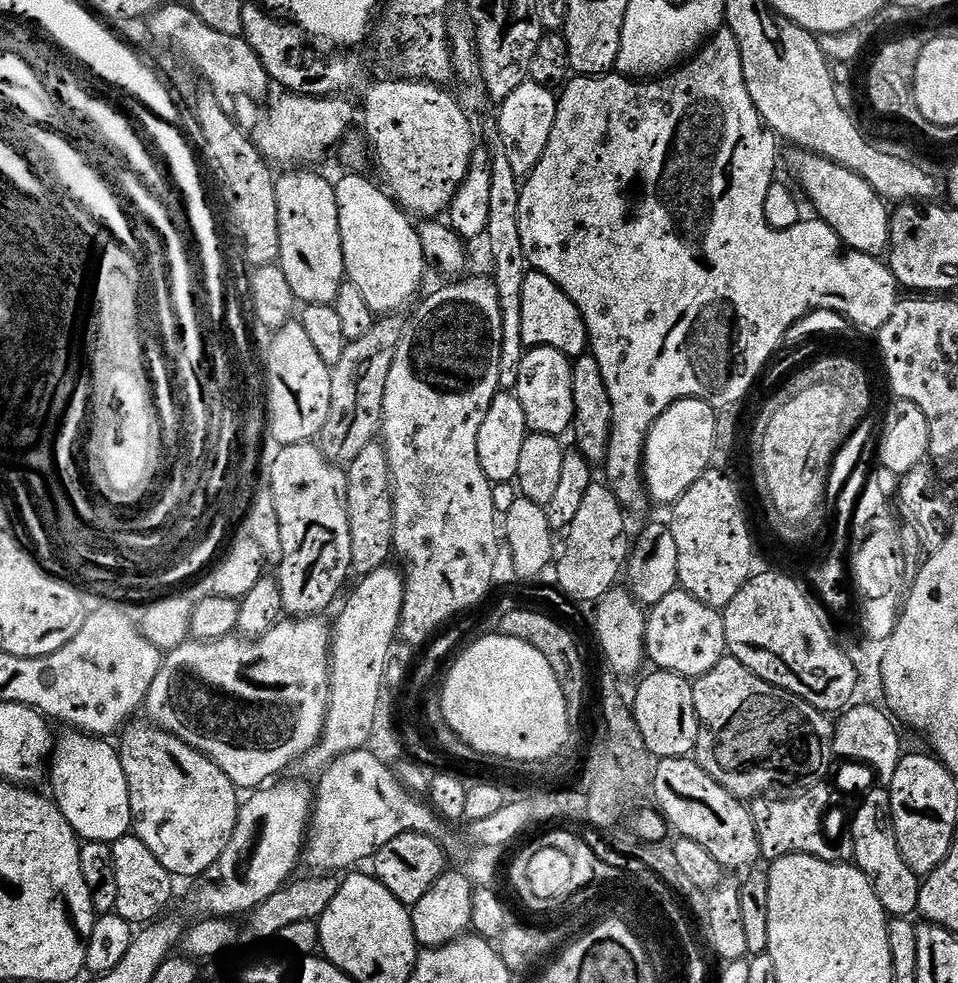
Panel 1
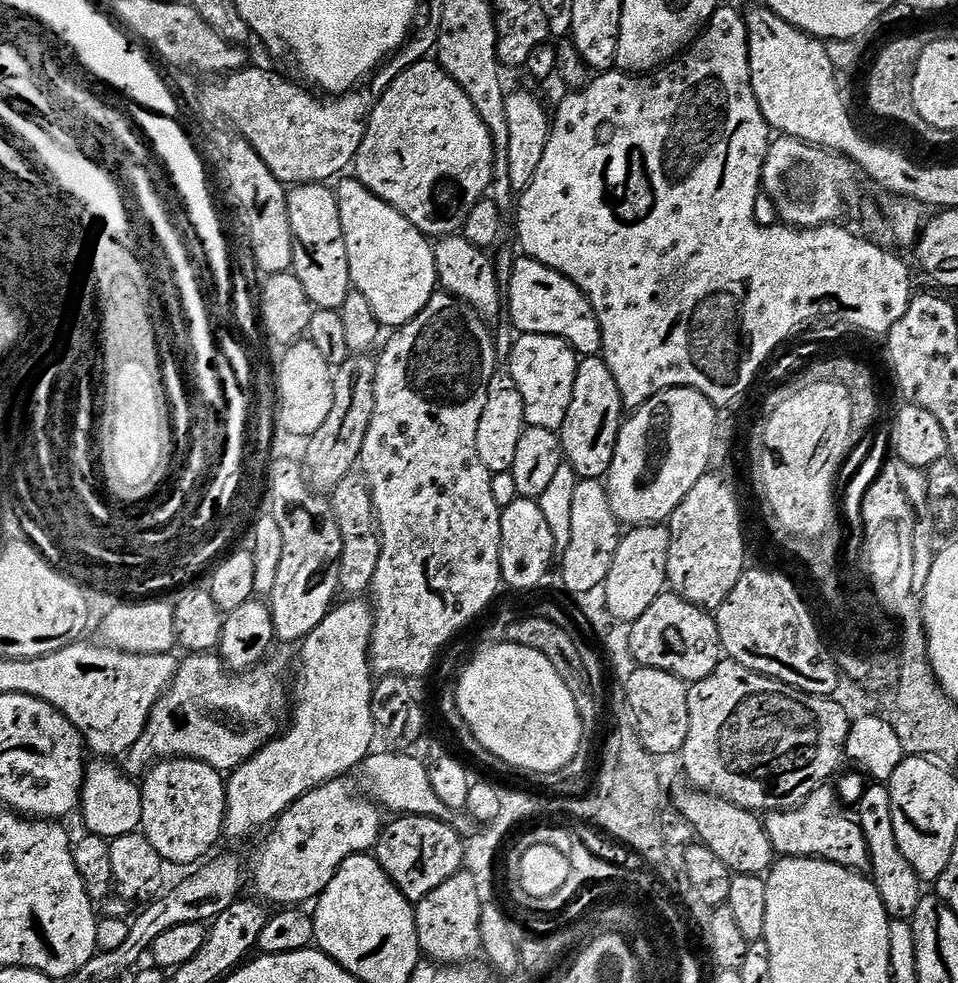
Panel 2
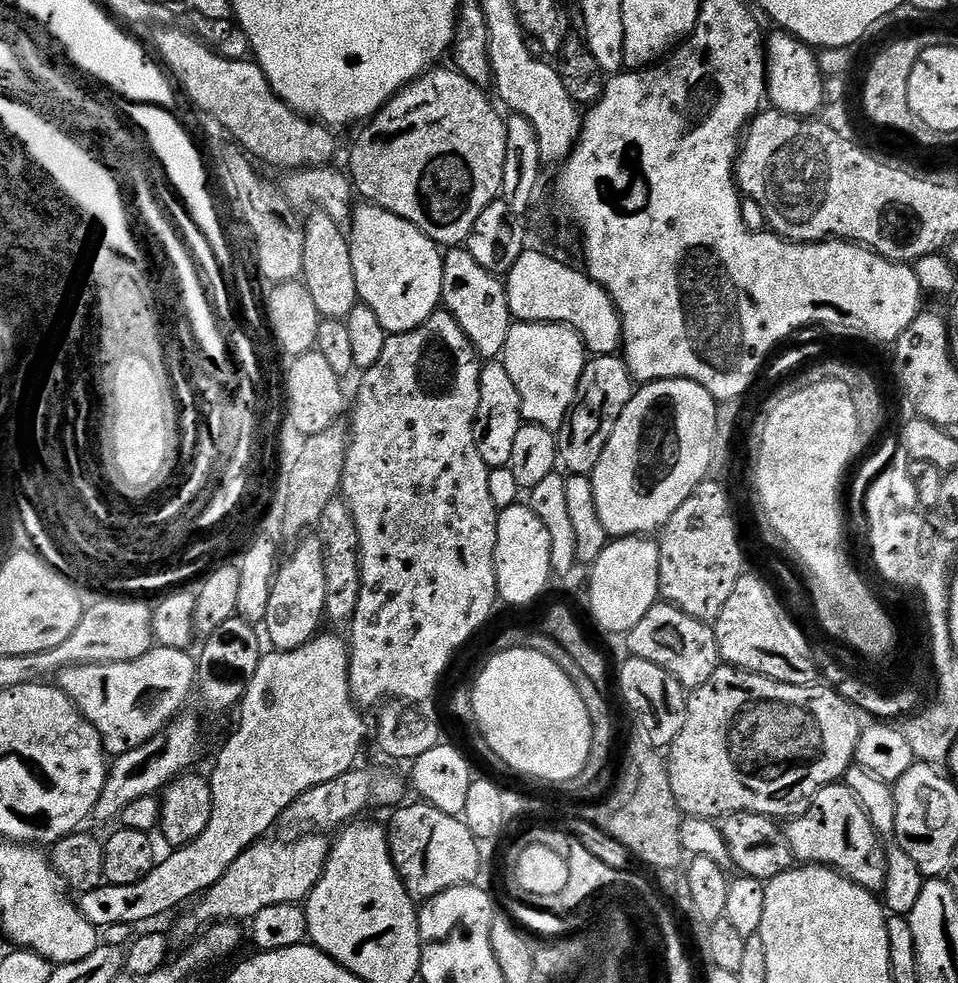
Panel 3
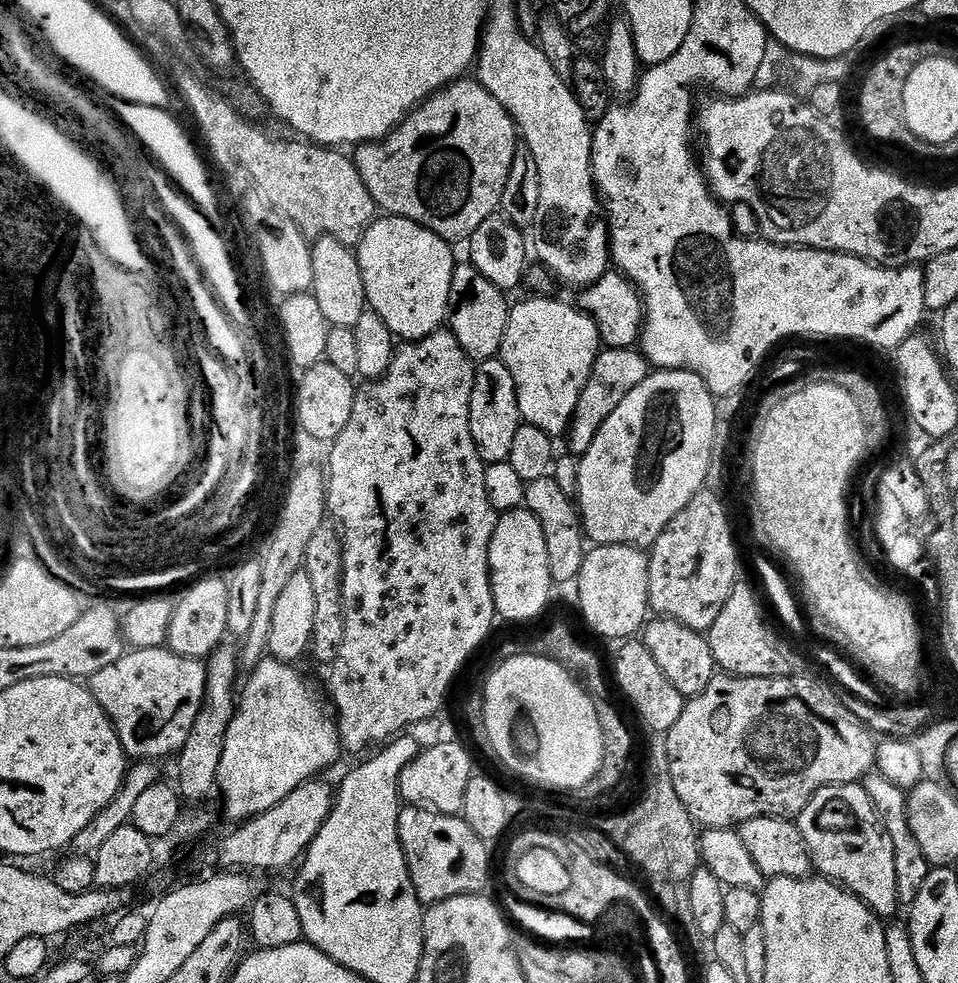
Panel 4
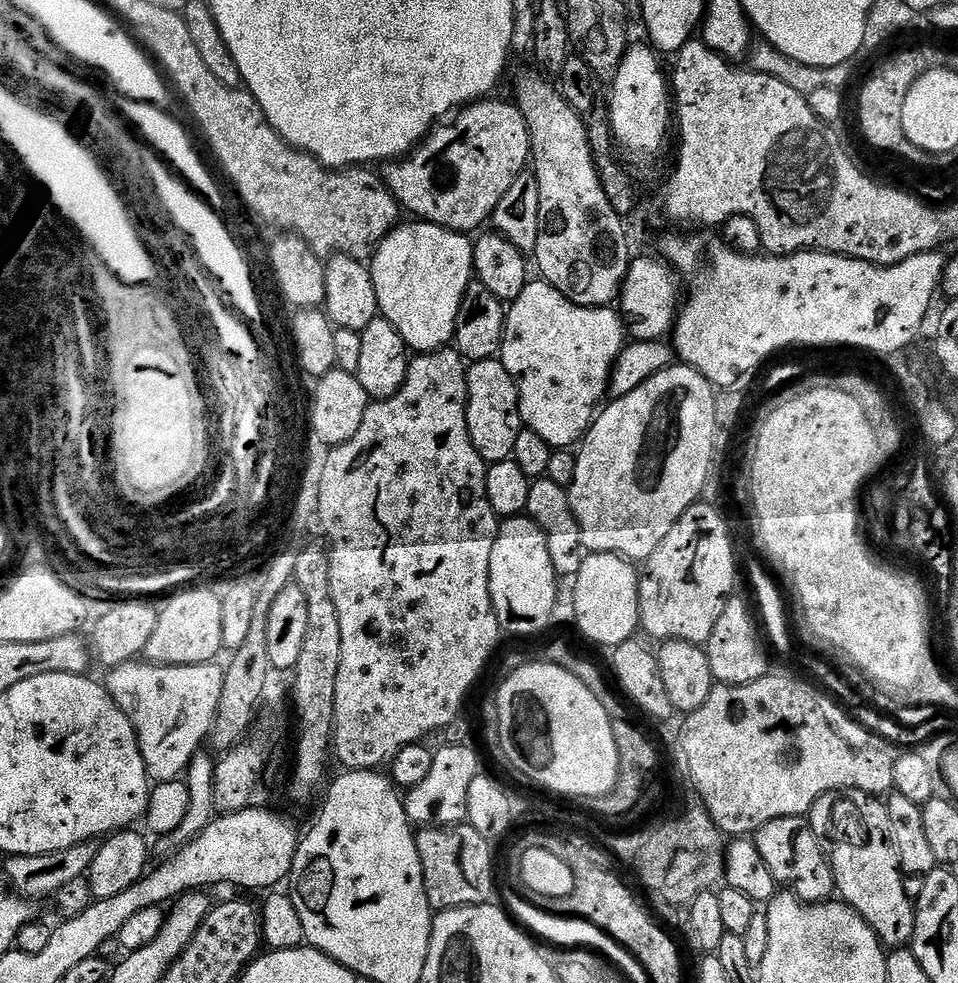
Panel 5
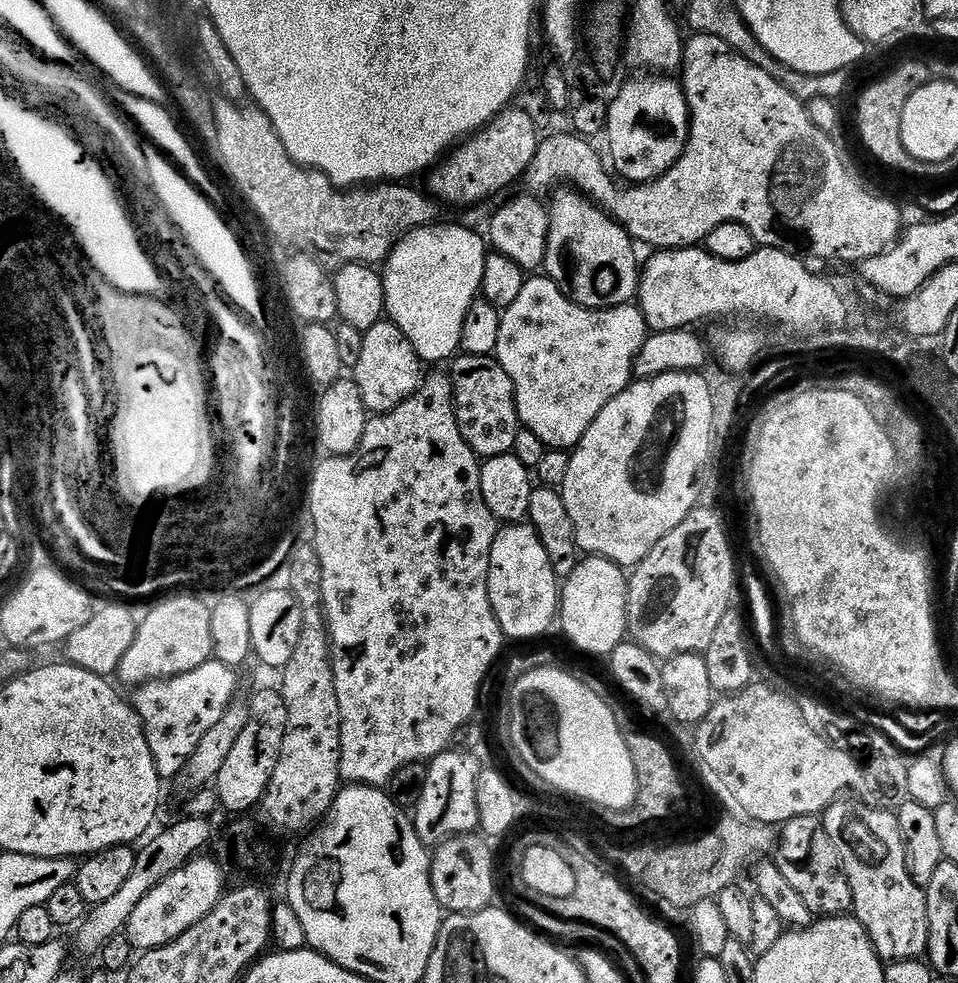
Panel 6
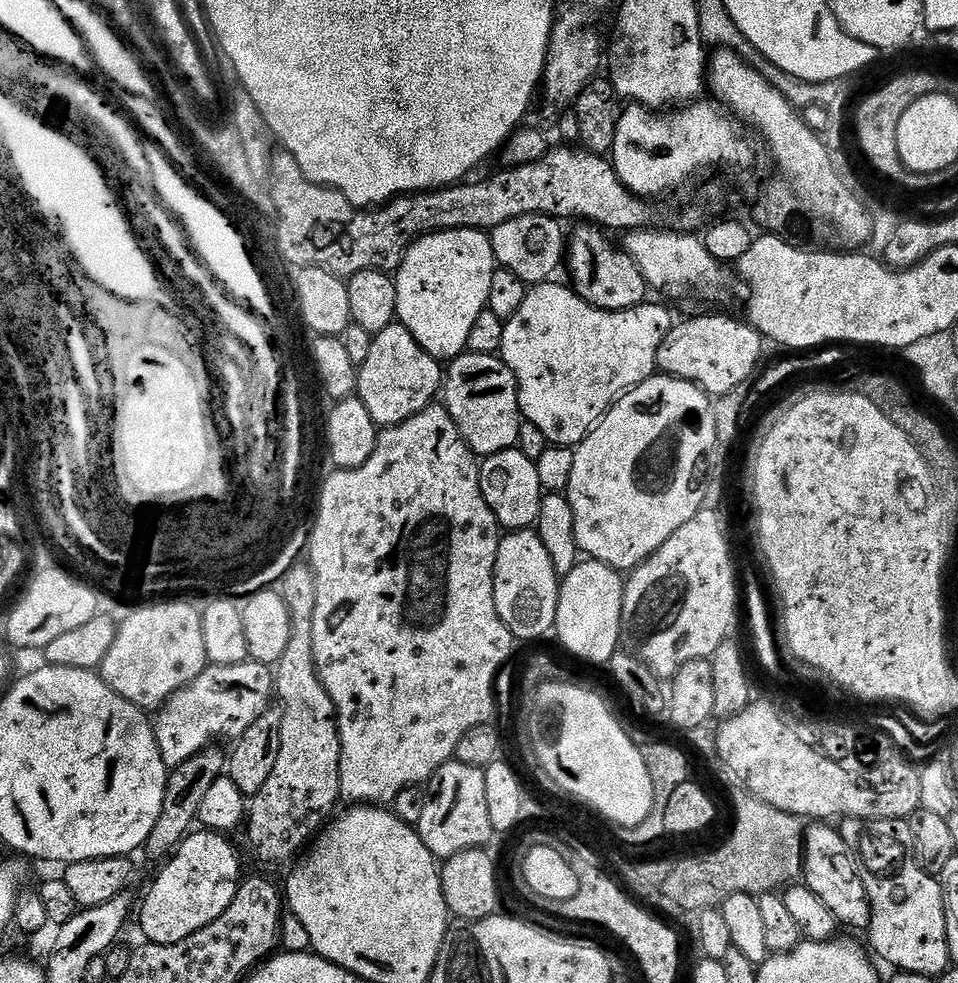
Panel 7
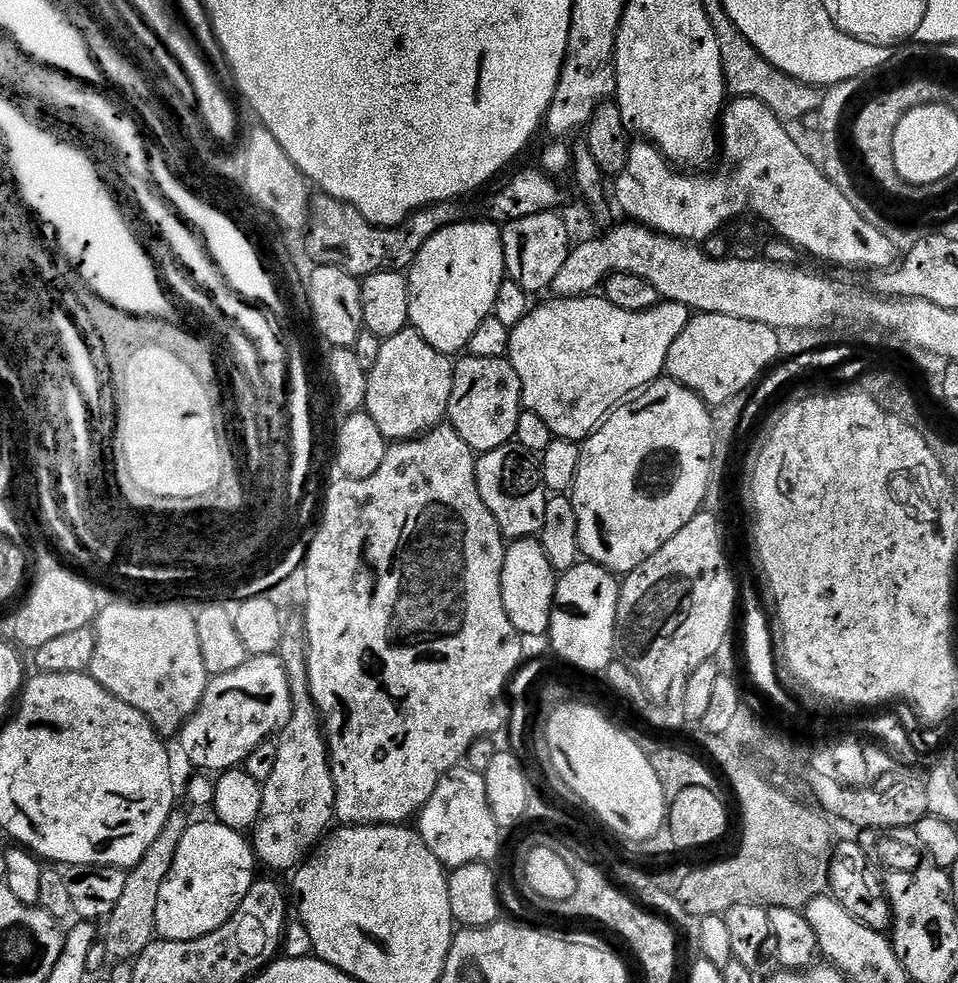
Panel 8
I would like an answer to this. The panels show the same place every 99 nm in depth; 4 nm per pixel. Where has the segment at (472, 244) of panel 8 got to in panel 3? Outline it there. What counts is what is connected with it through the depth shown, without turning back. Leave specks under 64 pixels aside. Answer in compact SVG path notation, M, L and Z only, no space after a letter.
M367 202L361 203L350 217L352 232L348 236L350 246L350 262L354 262L354 282L357 297L378 314L378 322L389 334L413 332L426 318L430 318L441 307L442 301L442 266L444 257L441 245L434 243L422 230L418 230L410 222L398 218L398 214L390 214Z

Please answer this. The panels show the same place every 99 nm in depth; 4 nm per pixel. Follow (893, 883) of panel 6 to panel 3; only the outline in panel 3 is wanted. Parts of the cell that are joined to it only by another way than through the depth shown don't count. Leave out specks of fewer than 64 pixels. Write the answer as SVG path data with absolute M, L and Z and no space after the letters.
M827 784L801 816L787 821L784 837L788 840L793 857L801 865L834 868L868 892L883 893L888 865L884 844L854 790L850 790L847 784Z

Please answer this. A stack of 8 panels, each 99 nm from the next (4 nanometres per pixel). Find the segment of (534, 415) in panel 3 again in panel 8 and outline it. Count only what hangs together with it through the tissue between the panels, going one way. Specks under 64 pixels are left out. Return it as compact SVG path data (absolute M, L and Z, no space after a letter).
M600 294L551 299L537 308L535 305L518 326L510 329L506 359L514 374L518 374L523 407L538 414L538 418L550 426L555 439L583 442L600 427L613 408L661 379L666 354L670 354L674 338L686 330L690 309L661 302L645 312L631 312L614 306Z

